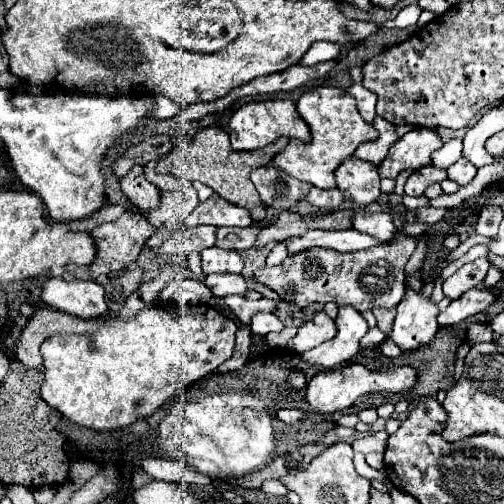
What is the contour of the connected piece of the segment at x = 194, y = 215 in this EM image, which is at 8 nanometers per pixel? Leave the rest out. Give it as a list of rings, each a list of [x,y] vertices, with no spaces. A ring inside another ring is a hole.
[[[213,194],[209,200],[199,204],[187,218],[187,226],[201,226],[209,224],[215,228],[221,226],[237,226],[237,228],[247,228],[253,224],[247,208],[233,206],[227,200],[223,200],[219,194]]]

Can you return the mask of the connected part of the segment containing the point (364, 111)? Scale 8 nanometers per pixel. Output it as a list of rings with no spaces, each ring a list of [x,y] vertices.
[[[353,84],[353,86],[349,86],[349,92],[351,92],[351,96],[357,100],[357,108],[359,108],[361,116],[371,124],[373,118],[375,118],[377,96],[375,96],[371,90],[367,90],[365,86],[361,86],[361,84]]]

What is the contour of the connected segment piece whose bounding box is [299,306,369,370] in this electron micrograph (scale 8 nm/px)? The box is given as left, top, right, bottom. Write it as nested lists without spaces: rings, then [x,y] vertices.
[[[341,306],[335,322],[337,322],[337,336],[313,350],[303,352],[299,356],[301,362],[305,362],[307,366],[333,370],[339,368],[341,364],[347,364],[359,352],[359,340],[369,330],[363,316],[351,306]]]

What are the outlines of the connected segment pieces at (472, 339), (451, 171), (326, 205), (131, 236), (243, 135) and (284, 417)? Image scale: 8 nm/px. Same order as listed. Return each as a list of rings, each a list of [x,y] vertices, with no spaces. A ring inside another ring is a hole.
[[[469,324],[467,340],[469,340],[469,344],[493,342],[493,330],[491,330],[489,324]]]
[[[459,158],[455,164],[451,164],[447,168],[447,174],[449,174],[449,178],[453,182],[457,182],[459,186],[465,186],[465,184],[469,184],[473,180],[473,176],[477,174],[477,168],[473,164],[467,164],[467,160]]]
[[[311,188],[309,196],[307,196],[307,202],[313,204],[315,208],[321,208],[321,210],[335,210],[343,204],[343,194],[337,188],[333,188],[333,190]]]
[[[123,212],[121,218],[117,218],[115,222],[107,222],[101,226],[95,226],[89,234],[95,240],[95,260],[89,266],[89,276],[91,280],[95,280],[99,274],[111,274],[111,272],[119,272],[123,268],[127,268],[133,260],[137,260],[137,256],[141,254],[145,242],[149,236],[153,236],[155,228],[149,224],[149,220],[143,214],[131,214],[131,212]]]
[[[265,100],[265,102],[249,102],[235,110],[229,122],[229,136],[231,136],[231,148],[233,150],[257,150],[271,142],[275,142],[279,136],[287,138],[299,138],[303,142],[311,140],[311,132],[307,122],[297,114],[291,100]]]
[[[280,409],[277,410],[277,418],[285,424],[293,424],[297,420],[301,420],[304,415],[304,412],[297,409]]]

